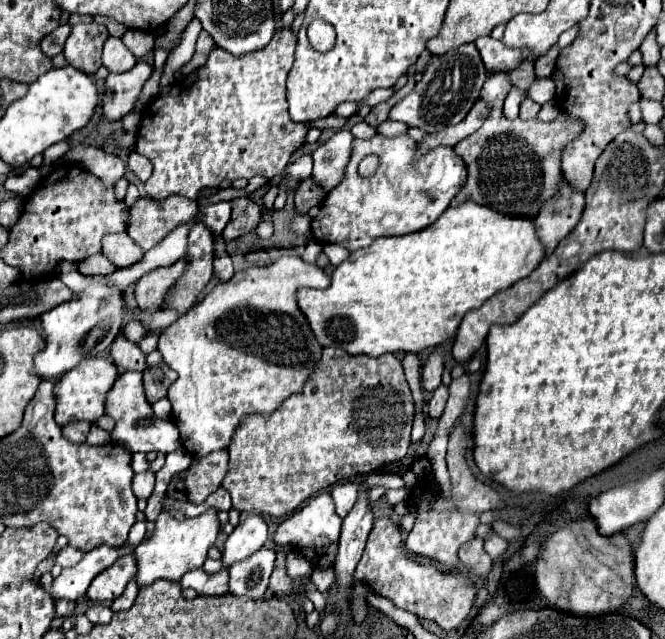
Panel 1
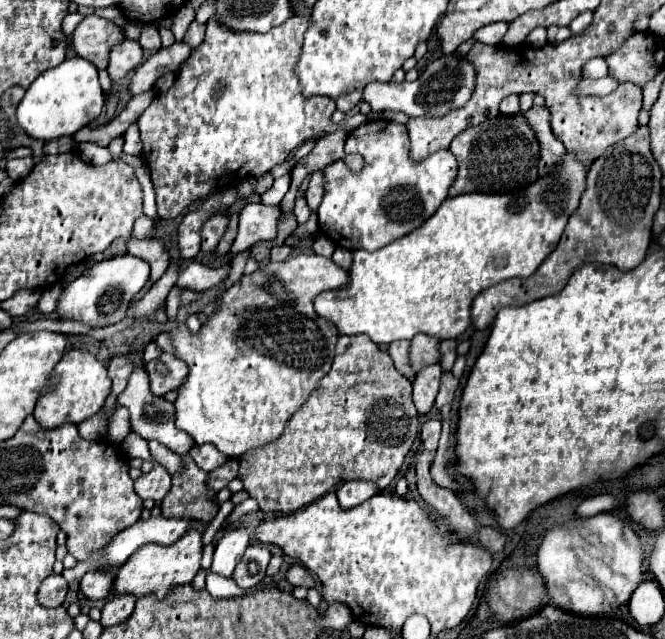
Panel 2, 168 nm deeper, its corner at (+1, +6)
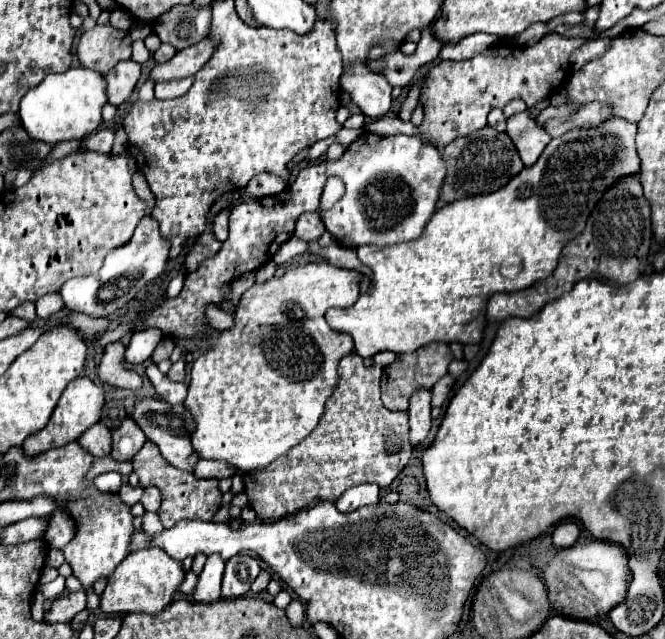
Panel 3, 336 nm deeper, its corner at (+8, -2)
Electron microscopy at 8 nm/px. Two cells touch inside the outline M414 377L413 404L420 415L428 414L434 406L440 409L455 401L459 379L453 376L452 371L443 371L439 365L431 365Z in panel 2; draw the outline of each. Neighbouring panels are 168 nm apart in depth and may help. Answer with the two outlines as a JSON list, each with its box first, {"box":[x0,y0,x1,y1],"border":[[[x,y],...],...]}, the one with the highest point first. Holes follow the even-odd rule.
[{"box":[413,365,443,415],"border":[[[439,365],[426,366],[415,375],[413,384],[413,404],[420,415],[428,414],[435,406],[441,384],[443,368]]]},{"box":[435,371,459,409],"border":[[[442,371],[441,384],[435,400],[436,409],[440,409],[446,404],[451,405],[455,401],[455,392],[459,388],[458,382],[459,379],[453,376],[452,371]]]}]

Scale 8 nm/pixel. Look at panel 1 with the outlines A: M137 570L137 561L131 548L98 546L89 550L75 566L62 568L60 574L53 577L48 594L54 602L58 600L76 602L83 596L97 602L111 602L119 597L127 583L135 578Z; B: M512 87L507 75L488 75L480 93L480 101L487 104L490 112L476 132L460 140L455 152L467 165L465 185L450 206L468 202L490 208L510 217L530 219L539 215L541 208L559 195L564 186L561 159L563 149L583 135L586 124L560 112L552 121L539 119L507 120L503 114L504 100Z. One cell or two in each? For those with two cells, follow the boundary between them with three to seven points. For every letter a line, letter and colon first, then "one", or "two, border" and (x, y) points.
A: two, border (132, 552), (121, 555), (111, 565), (103, 569), (90, 582), (85, 592), (86, 595)
B: one

